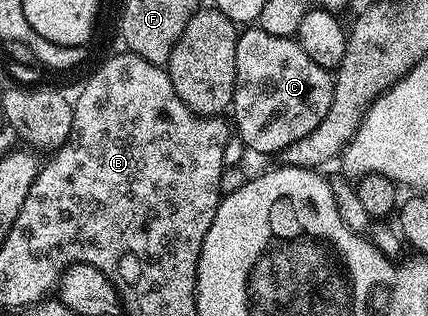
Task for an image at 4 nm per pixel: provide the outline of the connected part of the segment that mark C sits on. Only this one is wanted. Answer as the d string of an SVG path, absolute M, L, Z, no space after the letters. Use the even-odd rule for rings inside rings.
M249 26L238 35L235 46L235 90L231 105L232 127L240 136L246 149L253 152L284 153L291 142L307 138L323 122L333 101L333 77L330 69L319 66L303 54L296 39L287 36L272 36L259 26Z

